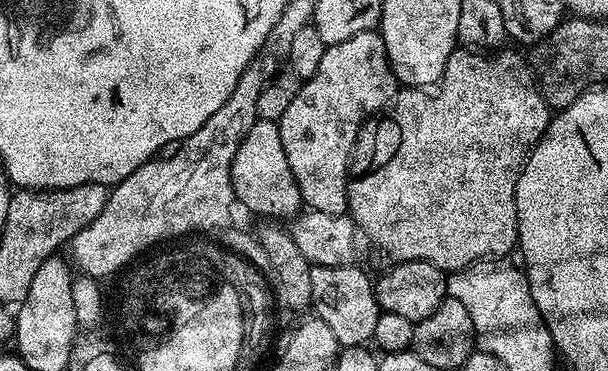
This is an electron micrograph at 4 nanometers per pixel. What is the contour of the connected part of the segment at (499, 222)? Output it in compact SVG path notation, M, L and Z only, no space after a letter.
M466 46L456 47L453 54L449 54L449 62L443 71L443 78L439 81L435 92L421 88L400 87L395 93L395 99L387 105L382 114L366 120L361 126L359 136L355 139L353 164L357 169L364 168L359 177L350 181L347 189L347 206L349 215L360 229L367 231L367 236L388 256L388 261L427 260L437 266L442 272L456 272L458 268L468 268L478 260L488 258L503 258L507 252L515 252L519 242L519 227L517 226L517 202L515 191L519 181L519 171L527 160L527 155L535 149L535 143L545 134L553 115L551 109L541 94L535 74L526 55L519 52L503 52L504 50L472 50Z

